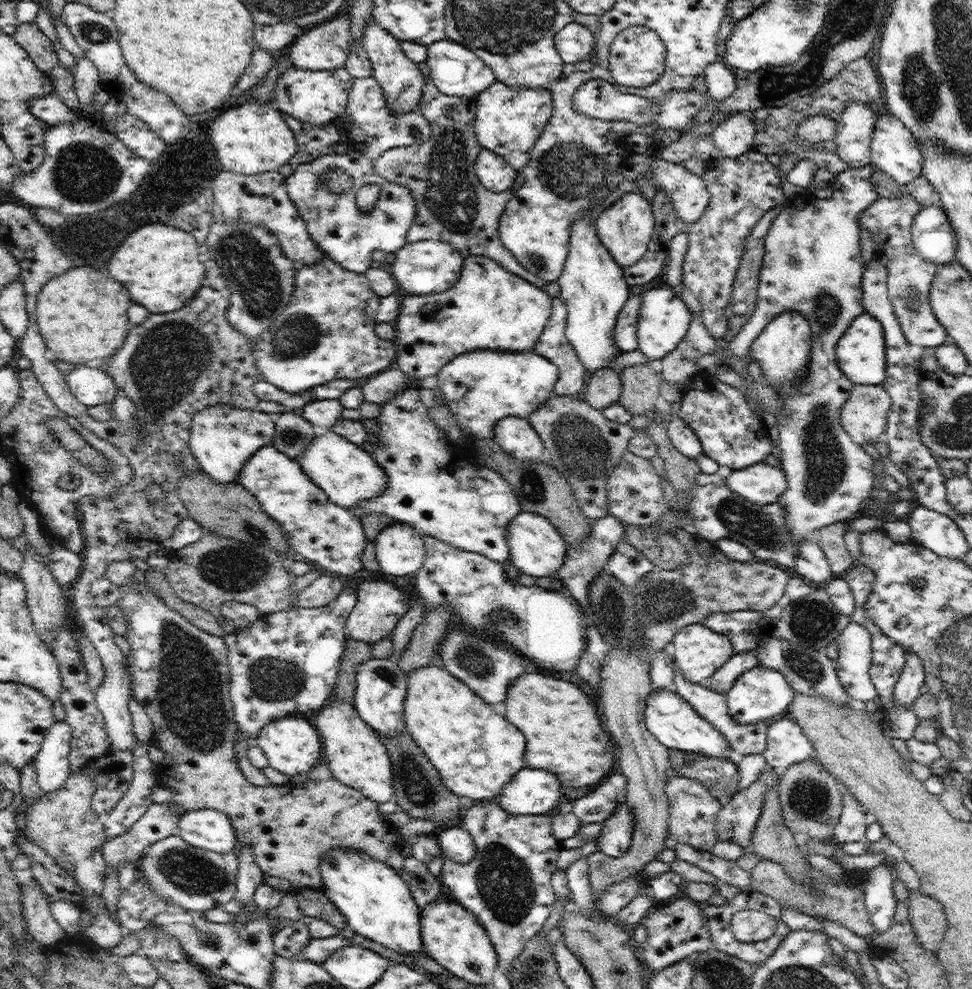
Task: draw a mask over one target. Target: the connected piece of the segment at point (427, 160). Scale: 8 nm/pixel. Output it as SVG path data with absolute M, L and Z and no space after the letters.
M427 62L418 63L425 80L417 109L430 121L430 138L423 143L396 146L386 150L374 163L374 171L384 179L400 183L412 191L416 201L416 218L407 234L407 242L424 239L450 243L460 256L488 255L502 267L536 286L545 288L547 282L526 270L504 246L499 235L500 217L514 196L511 188L504 192L490 192L475 173L478 153L483 149L476 138L474 122L476 97L448 97L440 93L430 78Z

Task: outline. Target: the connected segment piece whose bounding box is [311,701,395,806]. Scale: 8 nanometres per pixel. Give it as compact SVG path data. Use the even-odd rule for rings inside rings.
M329 701L312 714L311 720L323 744L323 758L337 782L360 791L378 806L395 797L392 762L386 747L380 742L378 733L358 716L353 704Z

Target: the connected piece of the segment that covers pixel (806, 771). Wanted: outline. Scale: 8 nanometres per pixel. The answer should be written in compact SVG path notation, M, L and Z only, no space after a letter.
M814 757L792 765L780 776L778 801L783 811L785 826L792 832L806 832L808 836L823 840L834 834L841 818L844 792L838 780Z

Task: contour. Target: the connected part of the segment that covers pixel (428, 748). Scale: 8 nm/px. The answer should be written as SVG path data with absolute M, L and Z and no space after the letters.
M438 662L408 674L403 705L407 731L456 797L470 798L476 803L496 800L522 768L526 756L524 734Z

